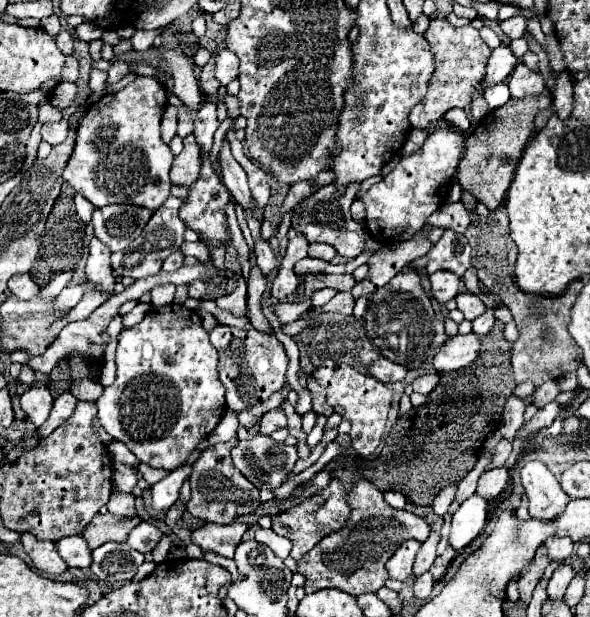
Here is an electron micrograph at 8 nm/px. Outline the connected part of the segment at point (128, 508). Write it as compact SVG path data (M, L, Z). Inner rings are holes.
M112 493L110 495L110 501L106 503L108 511L116 517L134 517L136 515L136 509L134 509L134 495L130 493Z

